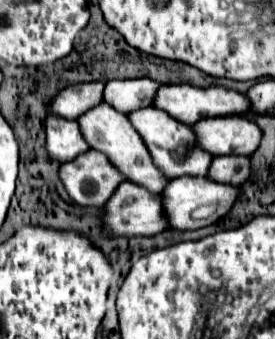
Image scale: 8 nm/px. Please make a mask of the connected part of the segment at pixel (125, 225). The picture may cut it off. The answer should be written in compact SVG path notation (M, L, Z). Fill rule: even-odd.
M124 182L106 204L104 226L114 234L156 236L170 228L164 218L162 196L150 194L146 188Z

